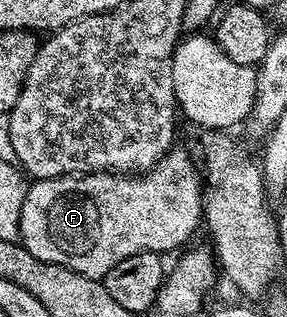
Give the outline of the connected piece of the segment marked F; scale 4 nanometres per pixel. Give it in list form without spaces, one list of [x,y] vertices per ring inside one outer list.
[[[171,148],[153,169],[141,175],[80,173],[35,180],[34,185],[27,188],[20,207],[18,241],[32,251],[36,259],[44,259],[44,263],[56,263],[80,275],[99,279],[104,279],[108,271],[112,271],[116,263],[128,259],[128,255],[167,255],[173,249],[181,250],[204,221],[204,177],[195,158],[185,148],[178,148]]]

